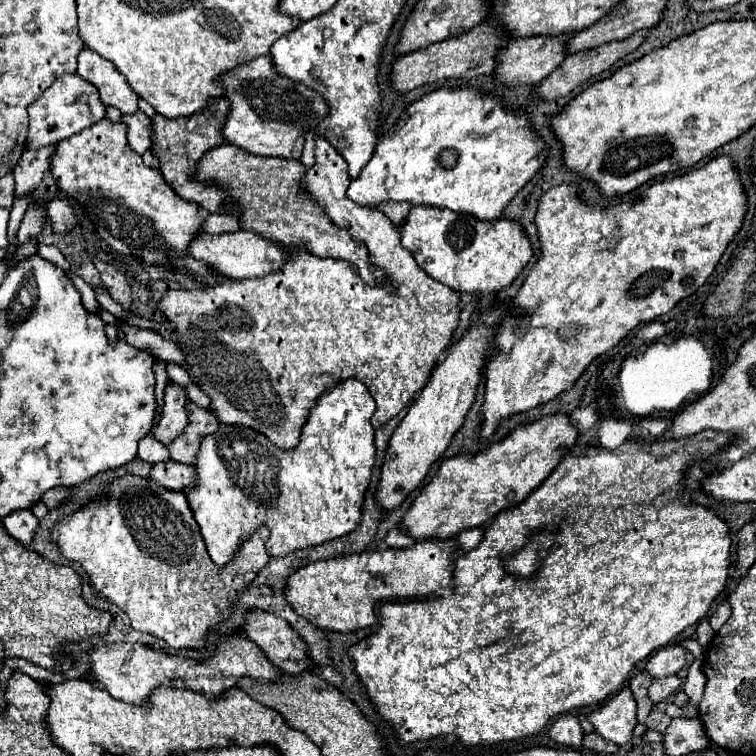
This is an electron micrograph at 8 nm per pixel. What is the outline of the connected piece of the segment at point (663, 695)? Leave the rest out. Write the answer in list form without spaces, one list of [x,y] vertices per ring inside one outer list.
[[[668,676],[668,678],[654,678],[650,684],[650,700],[652,704],[662,704],[670,694],[674,694],[680,688],[678,676]]]

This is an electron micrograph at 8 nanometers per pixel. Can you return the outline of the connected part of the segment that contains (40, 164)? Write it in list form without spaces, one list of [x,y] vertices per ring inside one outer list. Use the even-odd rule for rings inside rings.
[[[44,146],[44,148],[38,148],[36,152],[34,150],[24,152],[24,156],[20,158],[18,166],[12,172],[16,182],[16,190],[14,190],[16,198],[30,196],[38,188],[44,172],[50,168],[52,152],[54,152],[54,146]]]

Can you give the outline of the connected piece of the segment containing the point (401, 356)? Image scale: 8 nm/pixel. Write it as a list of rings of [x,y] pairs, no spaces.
[[[316,136],[314,142],[316,162],[306,168],[300,188],[314,198],[332,224],[348,230],[358,244],[366,244],[370,262],[386,274],[386,284],[368,286],[354,264],[318,258],[308,250],[290,250],[284,266],[264,278],[224,280],[200,290],[168,290],[158,304],[166,324],[178,338],[178,348],[186,356],[186,372],[212,398],[210,412],[224,424],[240,424],[262,432],[280,448],[294,448],[300,426],[316,398],[346,378],[356,378],[368,386],[376,400],[374,418],[386,424],[426,386],[434,362],[458,326],[460,314],[460,294],[418,268],[410,252],[402,248],[400,236],[388,216],[348,200],[346,188],[350,176],[342,156],[322,136]]]

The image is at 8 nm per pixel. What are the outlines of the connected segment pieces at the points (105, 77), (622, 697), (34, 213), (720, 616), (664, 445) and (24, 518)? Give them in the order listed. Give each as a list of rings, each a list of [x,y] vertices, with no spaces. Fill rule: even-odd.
[[[84,48],[78,54],[78,70],[76,70],[84,80],[92,82],[100,98],[106,106],[114,106],[120,112],[136,112],[138,110],[138,94],[132,92],[124,76],[110,64],[106,58],[96,54],[90,48]]]
[[[628,688],[608,698],[596,712],[588,714],[594,732],[614,744],[626,744],[636,726],[636,702]]]
[[[34,206],[30,208],[26,214],[24,214],[24,220],[20,224],[20,230],[18,230],[18,240],[20,244],[24,244],[30,236],[38,236],[38,232],[42,230],[44,226],[44,216],[46,216],[46,210],[40,208],[40,206]]]
[[[727,600],[723,601],[714,611],[709,619],[709,623],[715,632],[723,626],[723,624],[730,618],[731,608]]]
[[[704,430],[688,438],[680,438],[680,440],[662,438],[646,446],[638,444],[636,440],[628,440],[616,450],[586,446],[578,456],[566,456],[558,464],[558,468],[522,504],[500,512],[486,526],[484,540],[474,550],[458,556],[456,566],[454,566],[456,586],[446,598],[382,602],[380,604],[380,626],[376,634],[370,634],[358,644],[350,646],[350,656],[354,660],[354,672],[358,674],[360,684],[366,688],[366,694],[372,700],[378,716],[392,726],[398,742],[406,744],[406,742],[428,740],[436,736],[454,736],[464,746],[472,748],[478,744],[498,744],[498,742],[536,734],[556,714],[562,714],[562,712],[568,712],[580,706],[592,706],[592,704],[606,700],[606,696],[614,694],[620,688],[628,672],[638,662],[646,660],[652,652],[672,642],[684,628],[698,622],[710,610],[712,600],[724,590],[726,576],[728,576],[728,564],[730,564],[730,536],[728,536],[728,526],[714,512],[702,506],[694,506],[694,504],[686,506],[680,500],[680,494],[682,494],[680,480],[688,464],[714,454],[718,448],[722,448],[728,442],[730,442],[728,434],[716,432],[716,430]],[[556,518],[560,518],[558,526],[554,524]],[[548,528],[552,528],[554,542],[552,542],[552,548],[548,548],[548,556],[544,556],[536,574],[530,576],[528,580],[508,574],[504,568],[504,560],[520,552],[528,544],[528,540],[532,540],[532,536]]]
[[[20,510],[20,512],[10,512],[4,520],[2,520],[6,532],[22,542],[22,544],[30,544],[32,542],[32,534],[34,534],[34,528],[38,524],[36,516],[32,514],[32,510]]]

